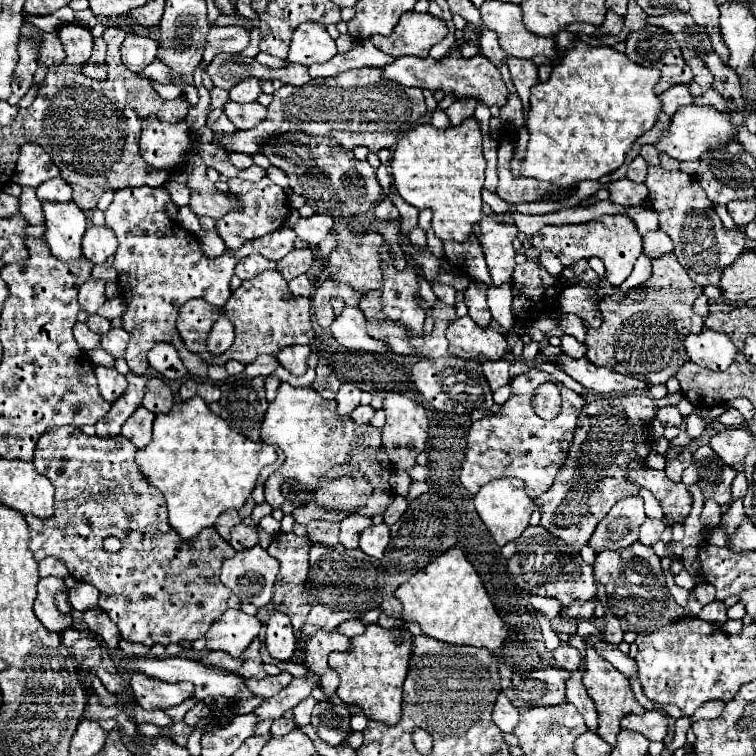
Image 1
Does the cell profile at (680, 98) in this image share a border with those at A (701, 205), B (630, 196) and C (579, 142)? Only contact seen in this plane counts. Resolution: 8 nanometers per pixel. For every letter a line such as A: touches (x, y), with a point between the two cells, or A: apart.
A: apart
B: apart
C: touches (661, 103)

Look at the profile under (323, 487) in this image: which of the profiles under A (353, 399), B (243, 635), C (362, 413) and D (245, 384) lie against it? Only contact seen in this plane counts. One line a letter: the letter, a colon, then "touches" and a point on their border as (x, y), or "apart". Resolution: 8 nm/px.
A: touches (336, 410)
B: apart
C: touches (356, 422)
D: touches (261, 423)

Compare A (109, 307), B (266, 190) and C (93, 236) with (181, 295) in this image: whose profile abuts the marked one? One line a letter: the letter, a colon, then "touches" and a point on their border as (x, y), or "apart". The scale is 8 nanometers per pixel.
A: touches (125, 304)
B: touches (254, 238)
C: touches (115, 237)

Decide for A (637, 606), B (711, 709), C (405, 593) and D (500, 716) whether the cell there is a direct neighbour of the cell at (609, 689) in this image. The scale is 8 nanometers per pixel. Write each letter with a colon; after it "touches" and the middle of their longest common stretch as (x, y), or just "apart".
A: apart
B: apart
C: apart
D: apart

